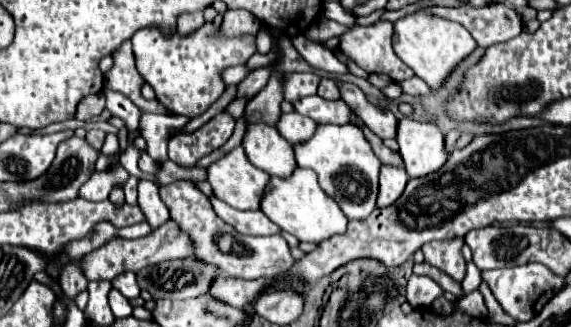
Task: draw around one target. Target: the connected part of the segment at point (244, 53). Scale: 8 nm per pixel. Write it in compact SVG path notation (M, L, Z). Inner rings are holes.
M211 21L189 35L179 35L179 31L163 33L157 27L145 27L139 29L131 41L137 71L153 87L157 101L169 111L185 117L197 117L205 113L225 89L225 81L221 77L223 69L245 65L245 61L257 51L255 35L223 37L219 35L219 25Z

